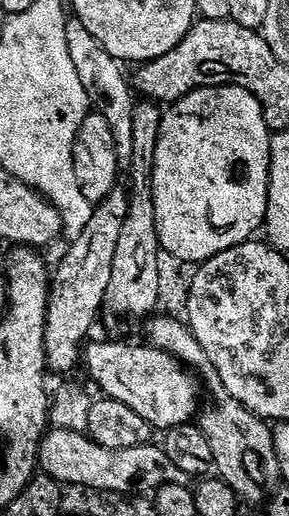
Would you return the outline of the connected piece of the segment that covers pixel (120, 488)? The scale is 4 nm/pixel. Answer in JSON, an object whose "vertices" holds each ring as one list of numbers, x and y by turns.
{"vertices":[[56,427,48,430,39,446,39,467,42,474,51,476,61,485,92,486,126,497,143,497,146,491,154,493,165,485,188,485,188,475,170,460,162,446,155,446,149,442,133,449,105,449,86,433]]}

